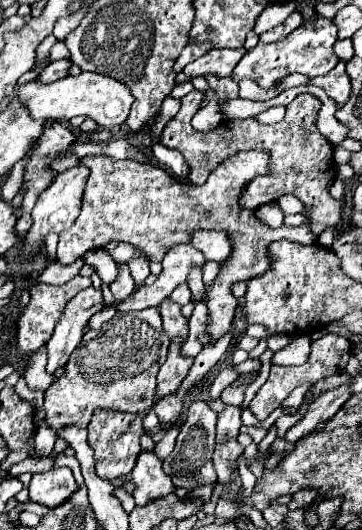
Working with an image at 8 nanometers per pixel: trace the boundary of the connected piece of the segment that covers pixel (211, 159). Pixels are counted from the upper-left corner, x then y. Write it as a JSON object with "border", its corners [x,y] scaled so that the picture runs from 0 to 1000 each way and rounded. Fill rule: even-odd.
{"border":[[[530,170],[525,177],[514,177],[514,181],[503,185],[503,204],[497,204],[497,211],[453,238],[448,260],[442,260],[442,268],[448,268],[453,275],[503,287],[508,302],[514,302],[519,313],[525,313],[519,340],[525,340],[530,347],[558,351],[558,347],[569,343],[575,328],[580,328],[597,313],[608,313],[613,302],[630,302],[635,294],[646,294],[646,291],[657,291],[657,287],[674,287],[674,283],[729,283],[729,287],[746,291],[746,328],[713,332],[713,336],[702,336],[702,340],[691,340],[691,343],[680,347],[674,362],[663,366],[663,389],[680,389],[680,392],[691,392],[691,396],[707,396],[713,389],[724,389],[724,385],[735,385],[735,381],[768,377],[779,366],[812,366],[823,377],[834,377],[834,385],[840,385],[840,400],[834,400],[834,404],[851,411],[851,426],[856,426],[856,434],[862,434],[867,442],[890,442],[895,434],[923,430],[923,426],[934,423],[934,415],[939,415],[939,381],[928,381],[928,377],[906,366],[906,355],[912,355],[912,347],[917,347],[917,340],[923,340],[923,321],[917,321],[917,317],[923,317],[923,313],[917,313],[917,275],[906,272],[906,264],[901,264],[901,260],[878,249],[878,242],[873,242],[873,219],[878,219],[878,208],[890,204],[890,192],[884,192],[873,181],[862,181],[862,177],[823,177],[823,181],[790,200],[790,219],[785,219],[785,226],[773,226],[773,230],[762,230],[762,234],[751,234],[751,238],[713,234],[713,230],[702,230],[696,223],[680,223],[680,226],[619,226],[597,245],[569,249],[569,253],[541,249],[541,245],[530,245],[530,238],[525,238],[525,226],[530,226],[530,219],[541,215],[541,208],[552,204],[558,185],[564,185],[564,174],[547,174],[547,170]]]}

